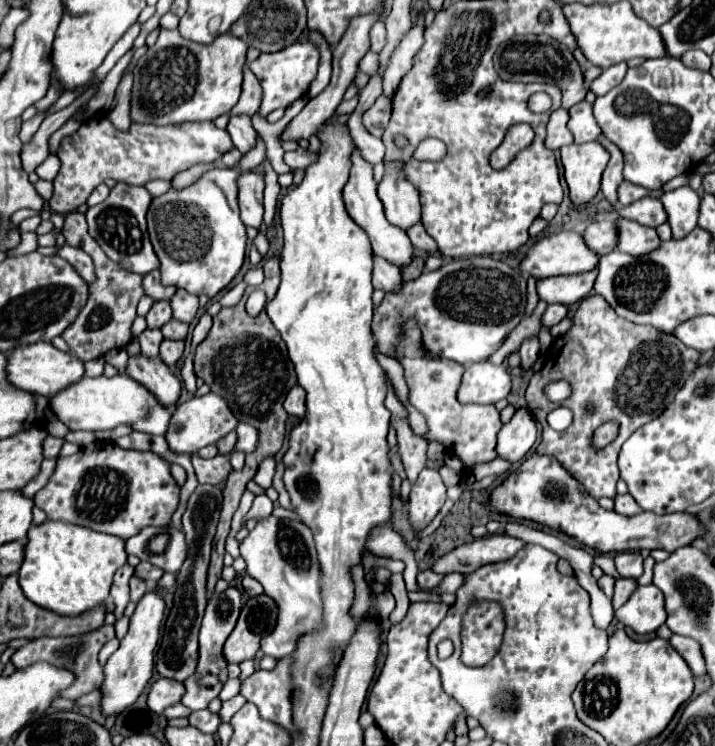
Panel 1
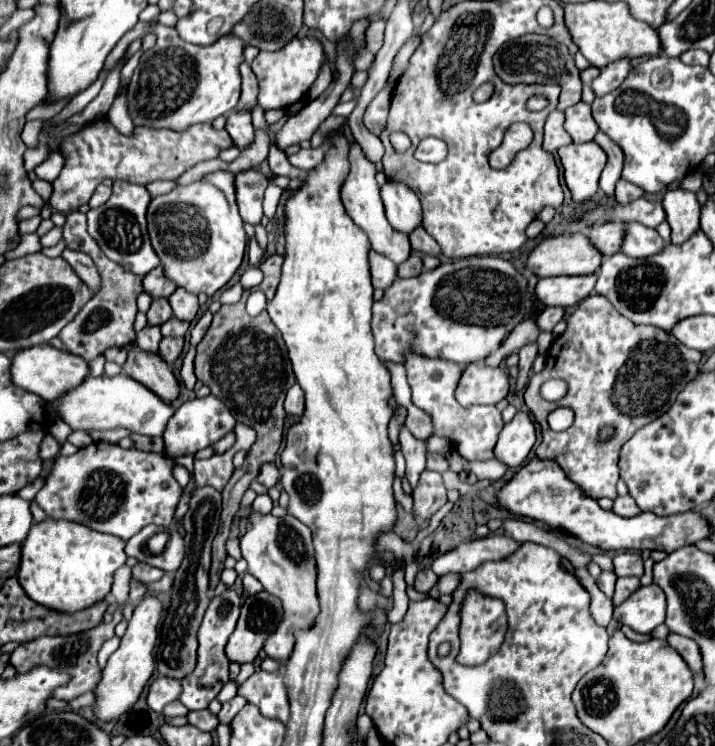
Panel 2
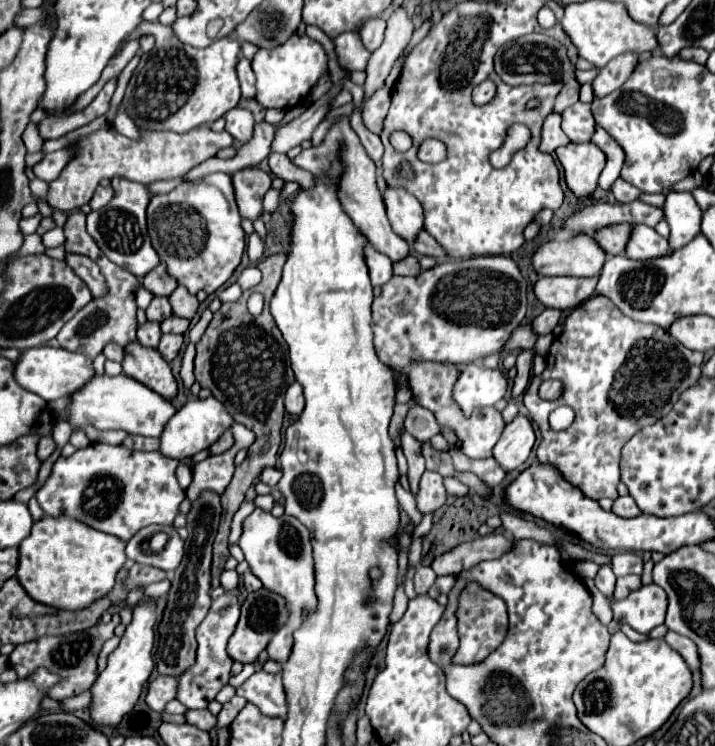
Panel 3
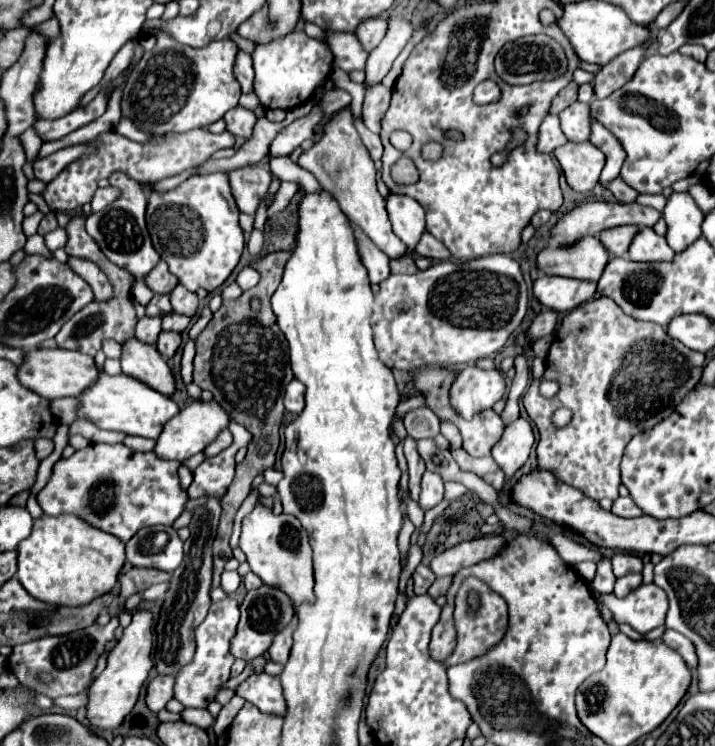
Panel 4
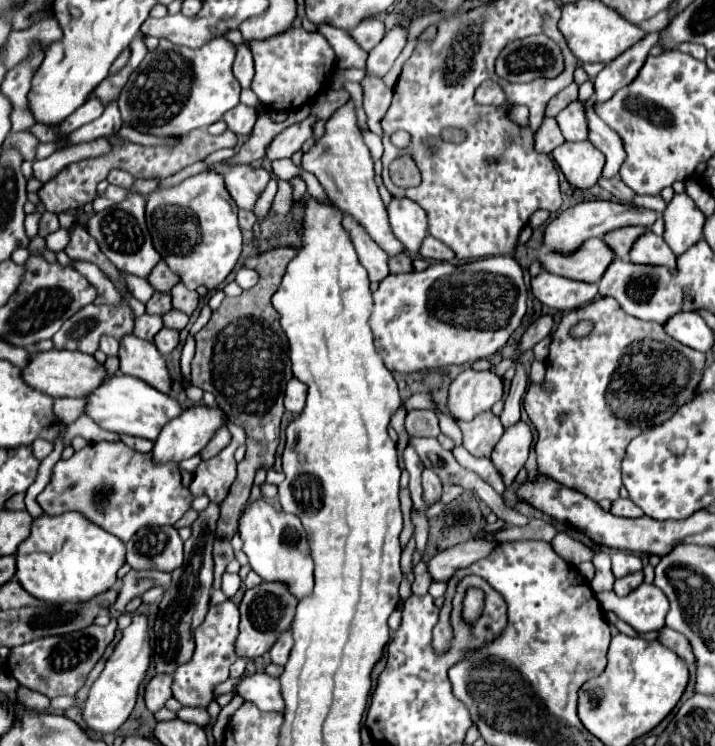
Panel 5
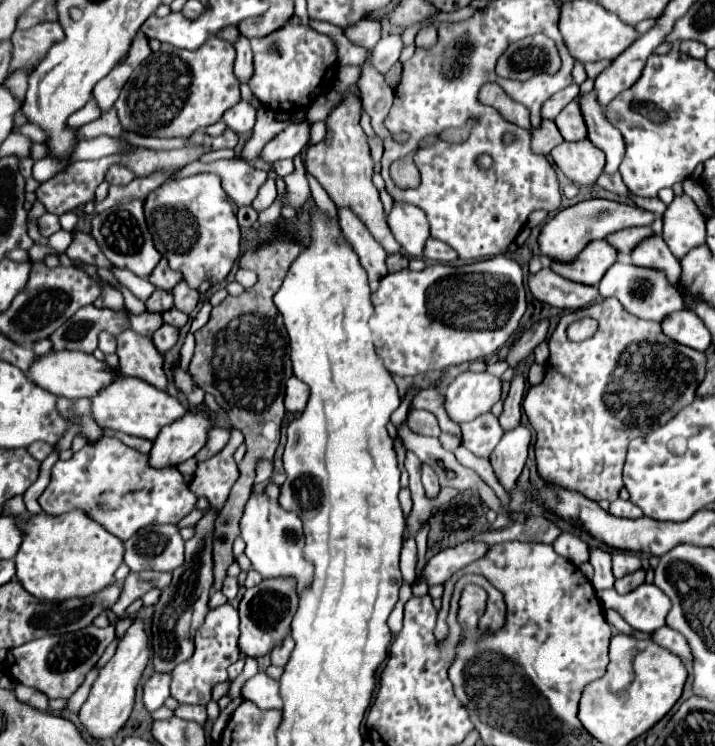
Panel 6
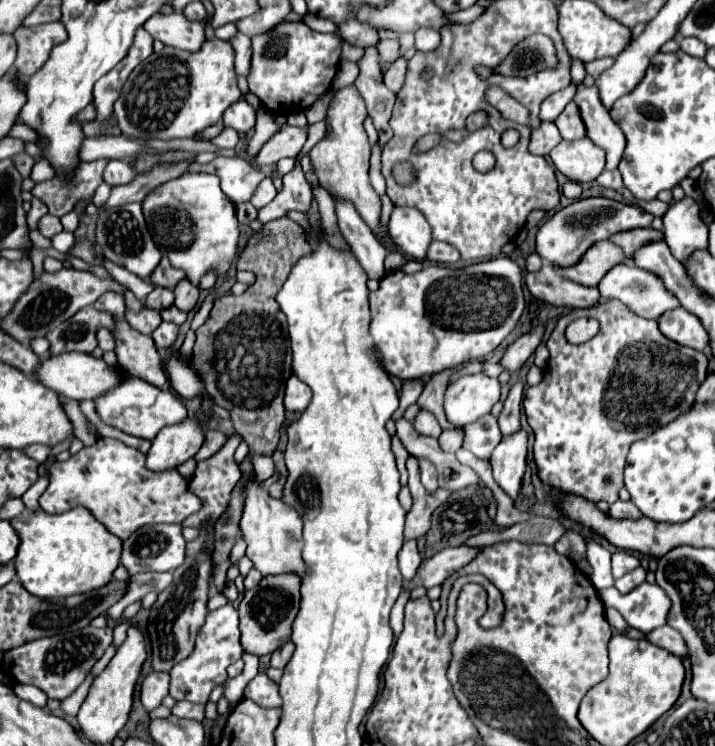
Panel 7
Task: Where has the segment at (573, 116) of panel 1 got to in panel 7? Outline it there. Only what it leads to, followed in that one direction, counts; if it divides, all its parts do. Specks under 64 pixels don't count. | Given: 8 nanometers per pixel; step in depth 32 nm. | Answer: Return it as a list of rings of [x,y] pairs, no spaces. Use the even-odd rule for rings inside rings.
[[[568,104],[562,114],[554,120],[554,124],[558,126],[560,134],[564,140],[576,140],[576,138],[584,138],[584,122],[580,120],[580,112],[576,112],[576,104]]]

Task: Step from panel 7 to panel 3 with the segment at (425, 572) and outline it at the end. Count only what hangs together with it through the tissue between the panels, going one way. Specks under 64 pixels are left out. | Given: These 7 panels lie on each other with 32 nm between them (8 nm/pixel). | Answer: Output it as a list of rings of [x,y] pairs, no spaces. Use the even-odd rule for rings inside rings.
[[[494,532],[488,536],[480,536],[472,542],[464,542],[434,558],[432,570],[436,572],[436,576],[458,574],[464,568],[472,568],[484,560],[502,556],[504,552],[508,552],[508,548],[512,548],[512,540],[506,538],[504,534]]]

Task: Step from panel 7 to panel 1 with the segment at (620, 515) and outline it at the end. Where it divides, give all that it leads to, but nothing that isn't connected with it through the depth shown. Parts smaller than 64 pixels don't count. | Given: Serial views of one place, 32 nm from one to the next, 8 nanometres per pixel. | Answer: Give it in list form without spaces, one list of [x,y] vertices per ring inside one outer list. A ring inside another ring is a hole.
[[[624,494],[624,496],[616,496],[614,512],[622,514],[622,516],[636,516],[642,512],[642,508],[636,504],[636,500],[630,494]]]

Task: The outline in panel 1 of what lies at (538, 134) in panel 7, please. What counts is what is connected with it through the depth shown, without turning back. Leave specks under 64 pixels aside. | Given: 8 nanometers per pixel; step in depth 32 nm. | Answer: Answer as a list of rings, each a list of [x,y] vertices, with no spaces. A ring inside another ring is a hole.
[[[560,108],[560,110],[554,110],[550,114],[550,120],[548,120],[548,126],[546,126],[546,142],[544,142],[548,150],[556,152],[562,146],[574,142],[572,134],[566,128],[566,122],[568,122],[568,110]]]

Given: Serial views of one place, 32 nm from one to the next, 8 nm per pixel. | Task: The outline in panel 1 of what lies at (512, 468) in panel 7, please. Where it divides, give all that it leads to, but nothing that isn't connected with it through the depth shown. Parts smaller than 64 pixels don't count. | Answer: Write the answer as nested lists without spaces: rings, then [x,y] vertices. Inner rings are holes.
[[[528,408],[516,410],[514,418],[502,426],[498,432],[498,446],[496,452],[500,458],[508,460],[510,464],[518,464],[524,460],[526,452],[536,442],[536,422],[534,414]]]

